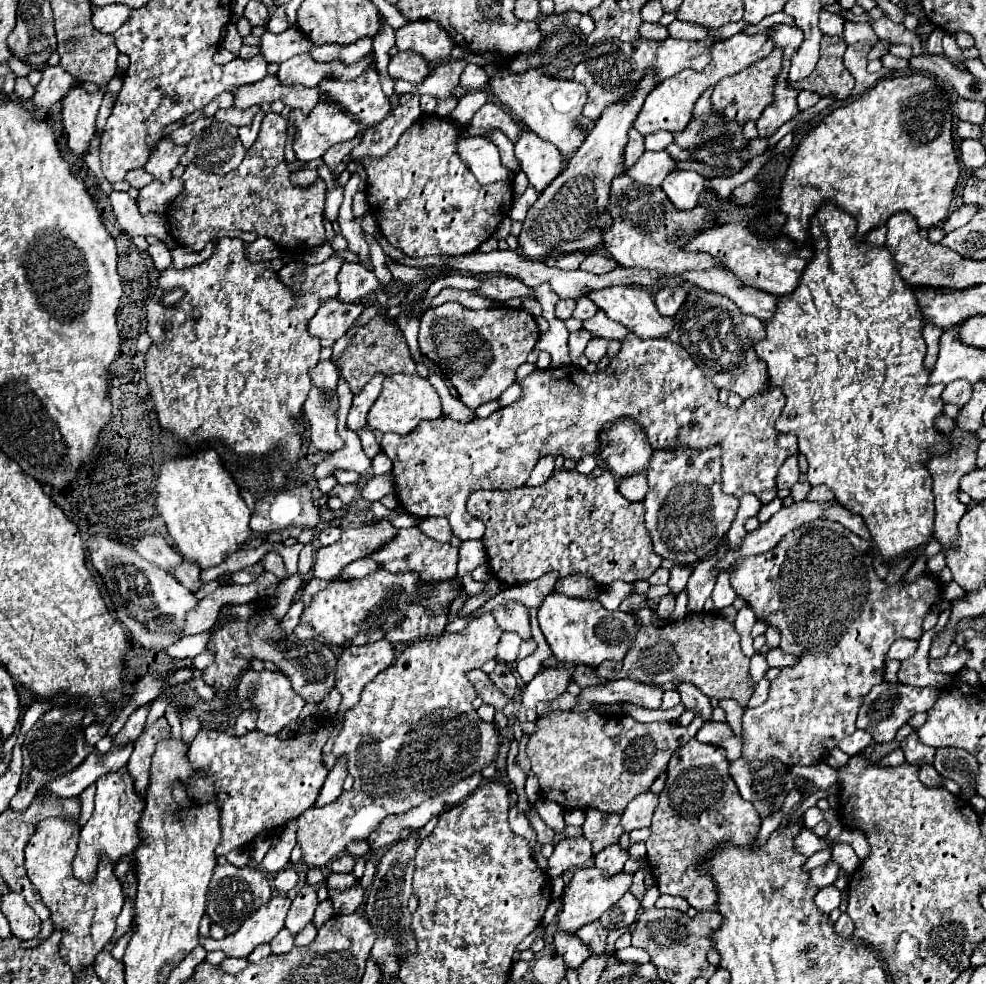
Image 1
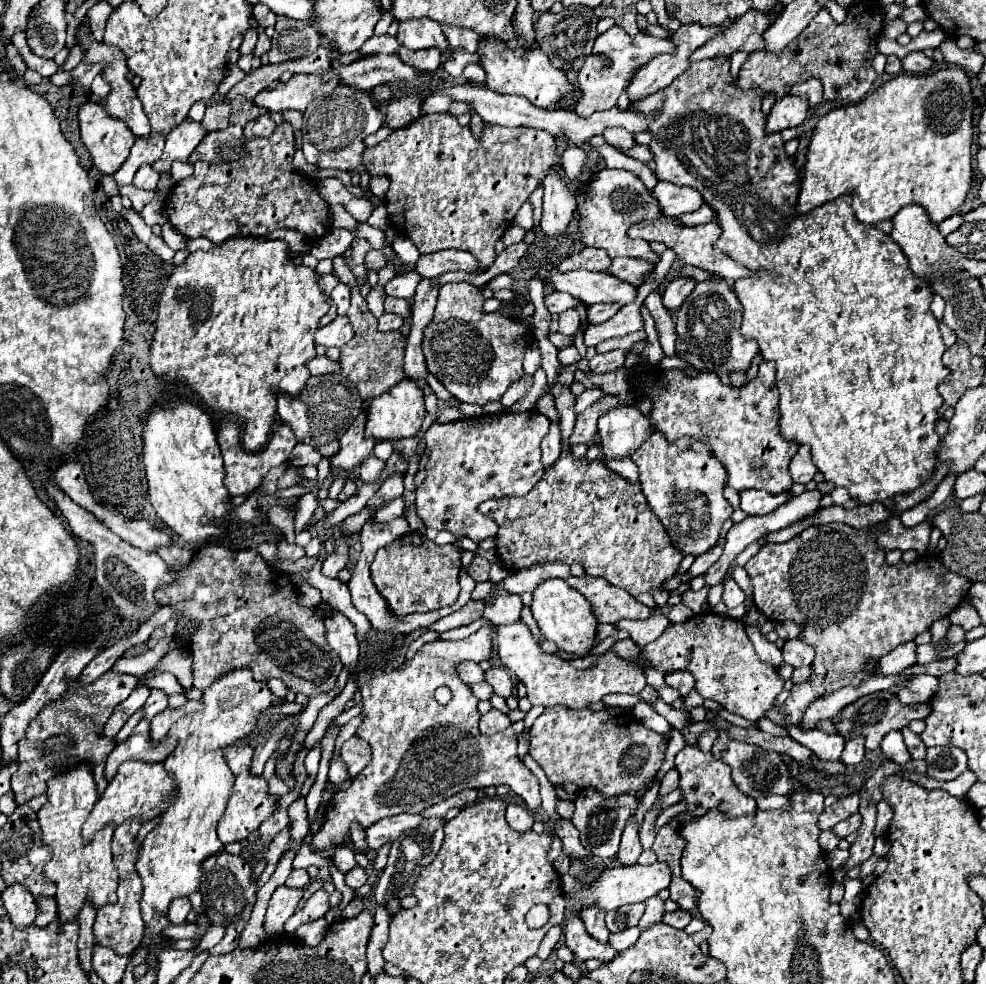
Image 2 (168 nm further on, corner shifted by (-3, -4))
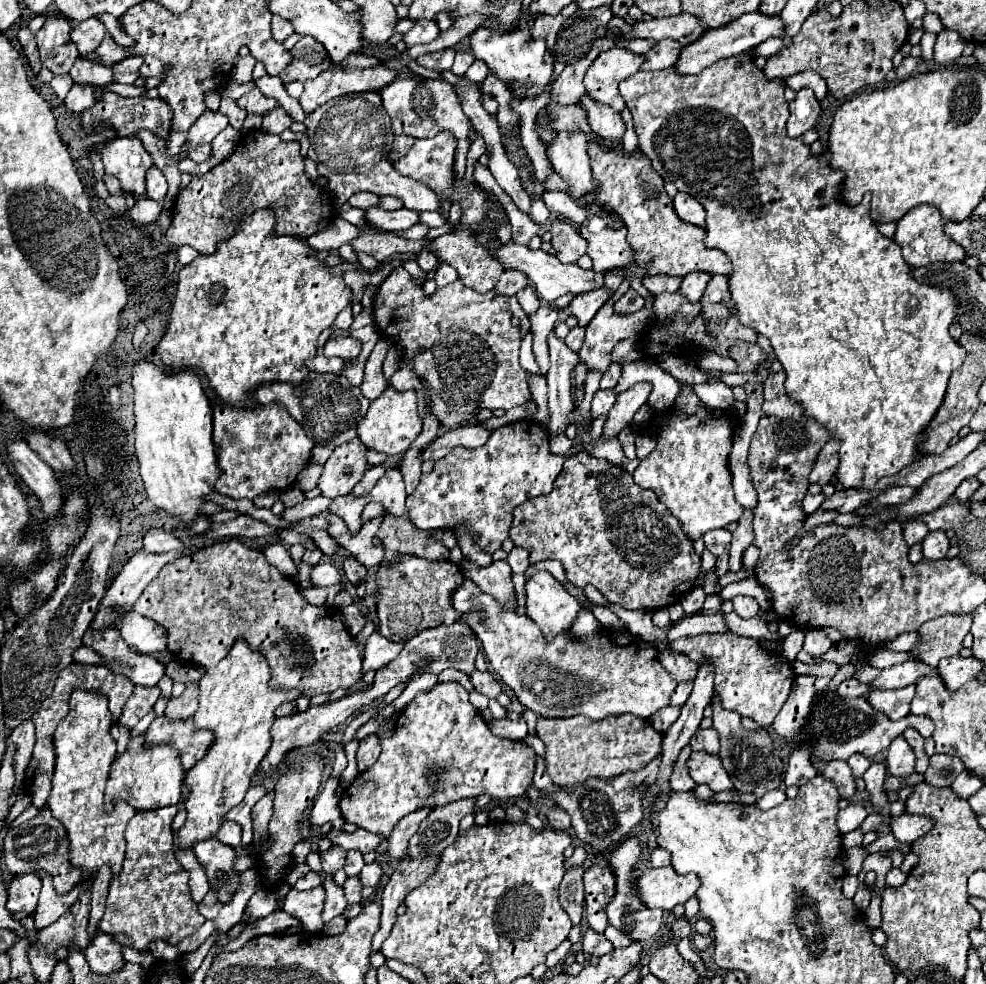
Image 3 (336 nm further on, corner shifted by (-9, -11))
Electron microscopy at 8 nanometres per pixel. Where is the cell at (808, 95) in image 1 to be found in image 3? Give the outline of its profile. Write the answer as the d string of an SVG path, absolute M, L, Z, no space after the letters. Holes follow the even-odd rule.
M805 70L805 72L799 72L799 74L793 74L789 78L785 78L785 84L789 88L793 88L795 92L799 92L801 88L811 88L817 96L817 100L823 100L827 96L827 84L825 80L813 72L813 70Z

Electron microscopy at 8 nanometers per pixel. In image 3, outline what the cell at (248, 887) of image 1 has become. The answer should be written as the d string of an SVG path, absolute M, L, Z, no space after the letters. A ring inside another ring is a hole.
M203 840L201 844L193 844L193 852L199 864L203 864L211 888L217 890L219 902L227 904L239 886L239 874L233 872L235 850L219 840Z

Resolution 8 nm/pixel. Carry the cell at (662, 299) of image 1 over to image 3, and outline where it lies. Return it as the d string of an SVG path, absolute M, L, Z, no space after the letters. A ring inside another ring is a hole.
M693 272L693 274L687 274L683 278L683 284L681 284L681 294L689 298L689 302L697 302L701 300L703 296L703 290L707 286L707 282L711 280L711 274L707 272Z

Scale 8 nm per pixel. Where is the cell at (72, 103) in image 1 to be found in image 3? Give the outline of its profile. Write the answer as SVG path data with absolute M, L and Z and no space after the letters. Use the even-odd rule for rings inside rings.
M115 138L101 148L105 172L121 182L121 190L135 194L137 200L145 196L145 174L153 166L149 152L139 138Z

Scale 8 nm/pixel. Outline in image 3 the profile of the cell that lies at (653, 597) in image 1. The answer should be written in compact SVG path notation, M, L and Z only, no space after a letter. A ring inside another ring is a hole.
M735 612L731 614L723 614L725 622L729 624L729 630L733 630L739 636L751 636L751 638L764 638L766 640L781 641L778 633L771 633L766 624L761 622L759 618L751 618L751 620L743 620L739 618Z

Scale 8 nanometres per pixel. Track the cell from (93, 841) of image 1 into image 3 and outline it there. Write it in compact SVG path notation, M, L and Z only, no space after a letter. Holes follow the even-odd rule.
M145 732L135 736L123 754L117 756L117 760L111 764L109 780L107 780L107 796L105 804L109 810L113 810L111 800L115 796L127 800L137 810L151 810L161 806L181 806L181 786L183 786L185 770L179 760L179 752L165 744L153 744L149 746L145 742Z

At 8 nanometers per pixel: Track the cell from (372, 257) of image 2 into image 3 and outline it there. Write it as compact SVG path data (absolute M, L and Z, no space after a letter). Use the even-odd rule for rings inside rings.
M403 266L393 272L379 286L374 297L373 320L379 332L401 348L401 364L413 360L413 372L427 382L429 408L439 420L439 426L451 430L453 426L467 426L477 422L481 408L511 410L529 400L527 372L519 366L519 328L511 324L509 298L489 290L485 294L473 292L461 280L437 288L431 296L425 294L423 284L415 280Z

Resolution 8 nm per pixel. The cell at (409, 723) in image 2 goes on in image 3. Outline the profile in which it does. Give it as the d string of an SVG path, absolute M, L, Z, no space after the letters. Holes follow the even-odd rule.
M439 682L429 692L417 694L415 700L401 710L393 736L381 740L381 746L383 752L375 766L361 772L351 782L351 786L341 796L339 808L345 822L357 824L359 828L373 834L381 834L383 838L389 838L403 816L419 808L443 806L461 798L475 798L481 794L487 794L495 800L525 796L527 786L533 782L535 752L521 740L505 740L495 736L483 720L481 712L469 702L469 692L457 682Z

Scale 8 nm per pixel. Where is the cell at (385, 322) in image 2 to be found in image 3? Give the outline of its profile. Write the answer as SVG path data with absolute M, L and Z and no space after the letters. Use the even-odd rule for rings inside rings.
M379 338L377 346L373 348L367 364L365 364L365 378L363 378L363 384L361 384L361 390L363 394L369 398L369 400L375 400L377 396L381 396L381 392L385 390L387 382L385 382L385 376L383 376L383 360L389 352L389 340L385 338Z

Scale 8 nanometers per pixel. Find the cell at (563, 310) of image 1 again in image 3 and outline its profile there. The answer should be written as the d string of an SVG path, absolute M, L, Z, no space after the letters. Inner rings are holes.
M577 326L577 328L573 328L573 330L569 332L569 336L565 338L565 344L567 344L573 352L577 352L577 350L581 348L581 344L583 344L583 338L585 338L585 328Z

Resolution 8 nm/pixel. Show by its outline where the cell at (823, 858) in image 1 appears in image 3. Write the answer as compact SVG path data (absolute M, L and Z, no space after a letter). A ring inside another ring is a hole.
M875 852L875 854L869 854L863 862L863 870L873 871L876 873L877 878L871 892L881 892L886 886L885 878L887 873L892 868L891 852Z

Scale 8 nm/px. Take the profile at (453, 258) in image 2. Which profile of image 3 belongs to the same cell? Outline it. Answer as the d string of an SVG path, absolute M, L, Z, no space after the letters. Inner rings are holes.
M421 250L415 254L415 260L417 264L421 266L423 272L429 272L429 270L435 270L437 268L437 258L433 252L427 252L427 250Z

